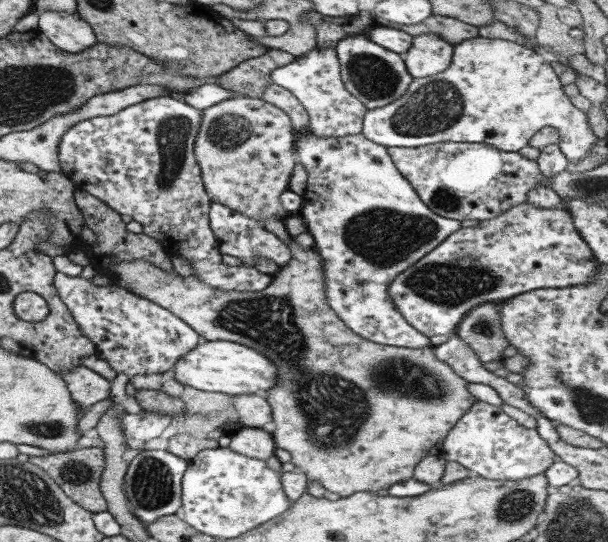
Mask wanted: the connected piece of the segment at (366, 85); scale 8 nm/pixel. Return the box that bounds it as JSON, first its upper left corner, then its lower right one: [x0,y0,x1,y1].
[334,35,412,109]

